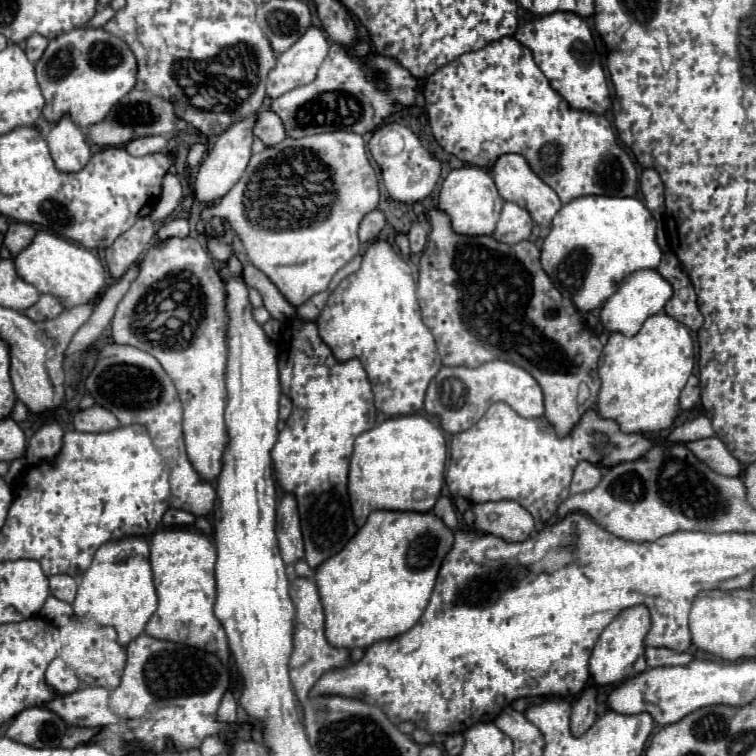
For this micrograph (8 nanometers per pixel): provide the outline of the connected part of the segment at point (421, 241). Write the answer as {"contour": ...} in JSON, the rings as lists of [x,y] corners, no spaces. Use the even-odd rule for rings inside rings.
{"contour":[[[412,223],[410,231],[408,231],[408,239],[410,239],[410,251],[412,253],[422,253],[424,247],[426,247],[428,231],[420,223]]]}

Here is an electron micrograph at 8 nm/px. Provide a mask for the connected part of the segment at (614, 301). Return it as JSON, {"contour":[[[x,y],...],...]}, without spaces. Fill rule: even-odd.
{"contour":[[[644,269],[644,271],[636,271],[630,273],[628,277],[624,277],[624,281],[616,287],[616,293],[612,297],[608,297],[608,301],[604,301],[602,309],[600,309],[600,321],[608,331],[616,331],[622,335],[636,335],[642,327],[642,323],[656,313],[662,313],[666,301],[672,297],[672,287],[670,283],[656,271],[652,269]]]}

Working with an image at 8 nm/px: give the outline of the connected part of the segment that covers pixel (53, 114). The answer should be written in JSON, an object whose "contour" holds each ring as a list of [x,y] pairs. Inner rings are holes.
{"contour":[[[80,27],[48,43],[46,53],[36,63],[36,79],[46,99],[42,109],[44,119],[56,123],[68,115],[74,125],[88,127],[100,123],[112,105],[136,85],[136,57],[120,37],[104,29]]]}

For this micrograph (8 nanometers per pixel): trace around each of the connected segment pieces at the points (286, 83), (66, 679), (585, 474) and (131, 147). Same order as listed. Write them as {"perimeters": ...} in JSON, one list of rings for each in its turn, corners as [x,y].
{"perimeters":[[[[310,27],[286,53],[278,57],[276,67],[268,75],[266,95],[276,99],[300,85],[312,83],[326,55],[328,39],[324,31]]],[[[58,657],[54,659],[48,669],[46,669],[46,683],[60,695],[68,695],[74,693],[78,689],[78,677],[74,675],[74,671]]],[[[580,461],[576,471],[574,471],[574,479],[572,479],[572,487],[570,493],[582,493],[582,491],[590,491],[598,485],[602,477],[602,471],[598,465],[590,463],[590,461]]],[[[154,135],[154,137],[134,139],[134,141],[130,141],[124,149],[126,149],[130,155],[148,155],[148,153],[160,153],[160,151],[164,151],[166,145],[168,145],[166,137]]]]}

